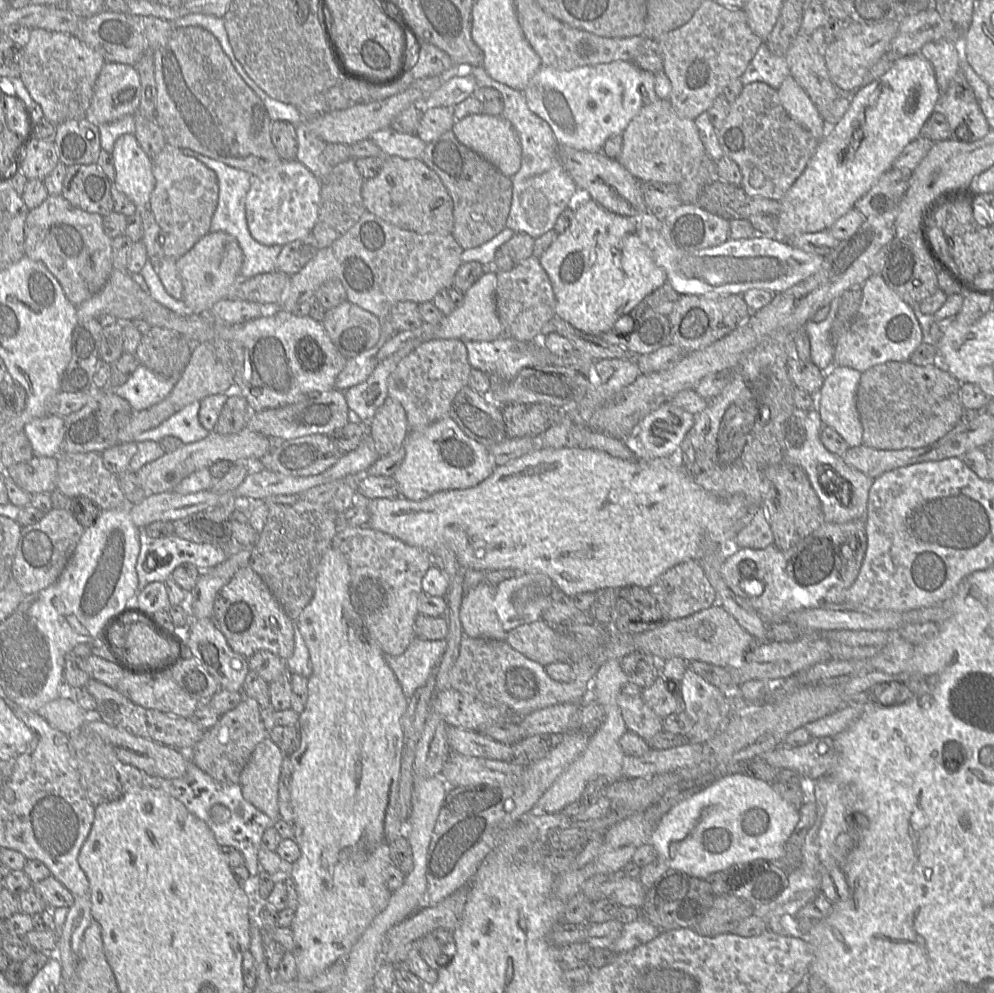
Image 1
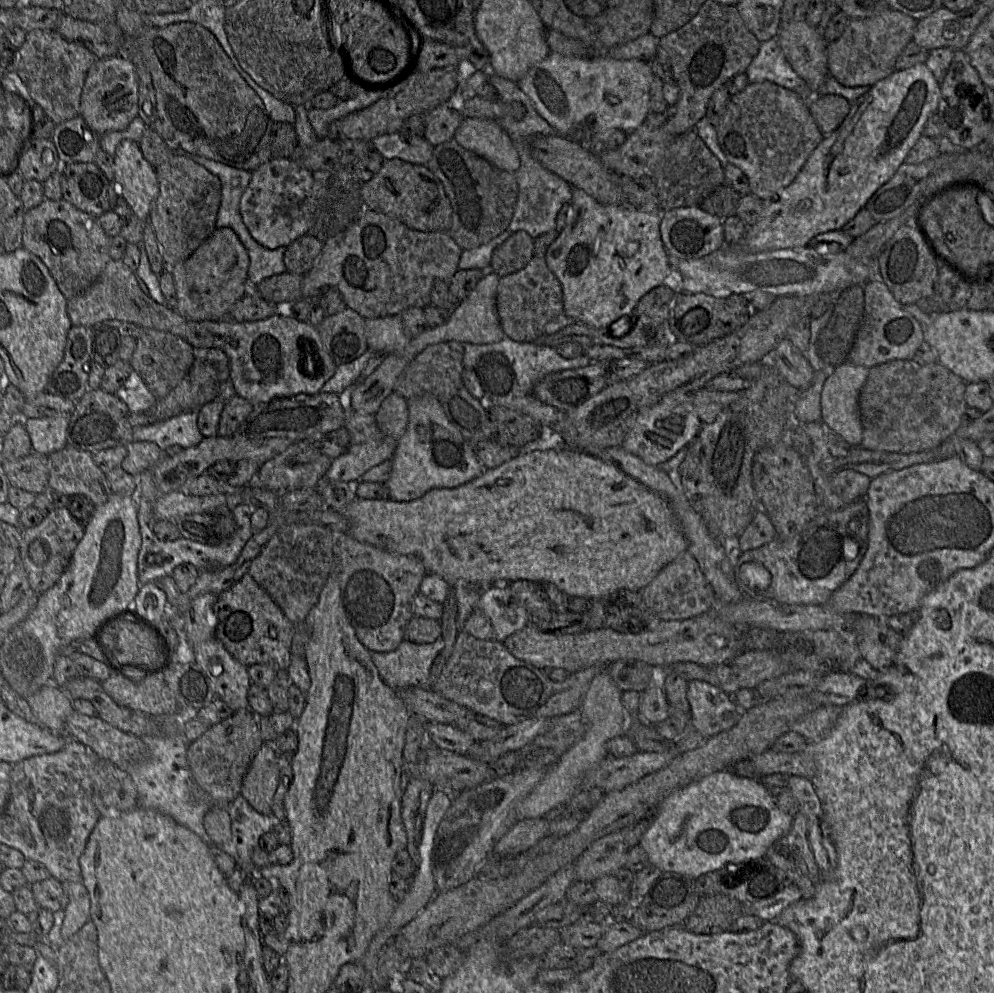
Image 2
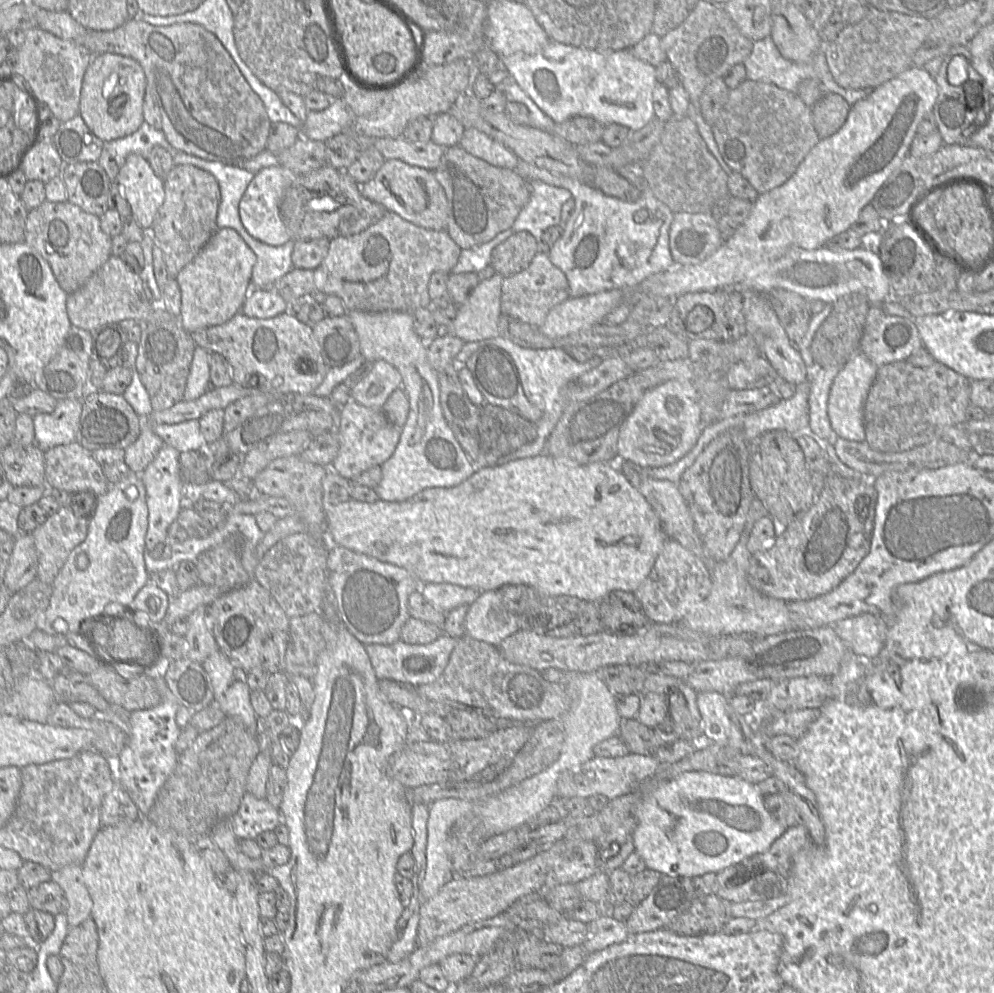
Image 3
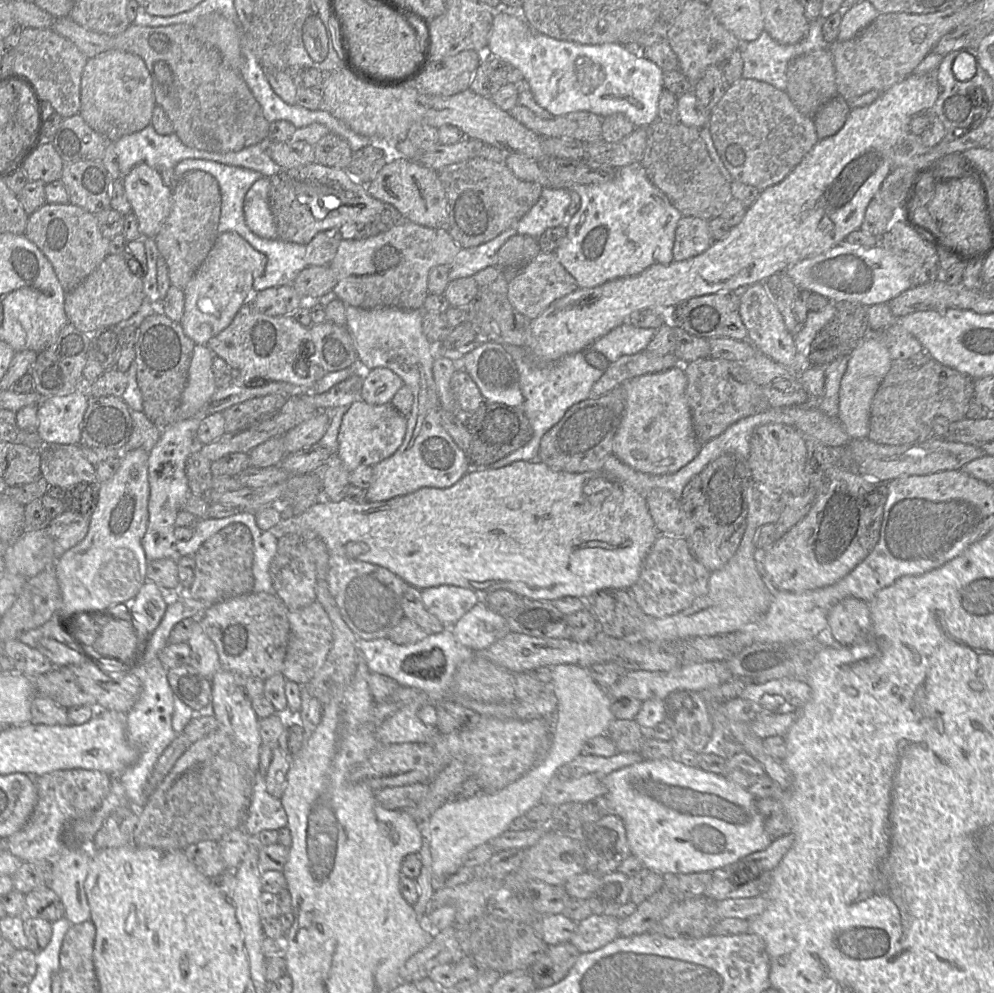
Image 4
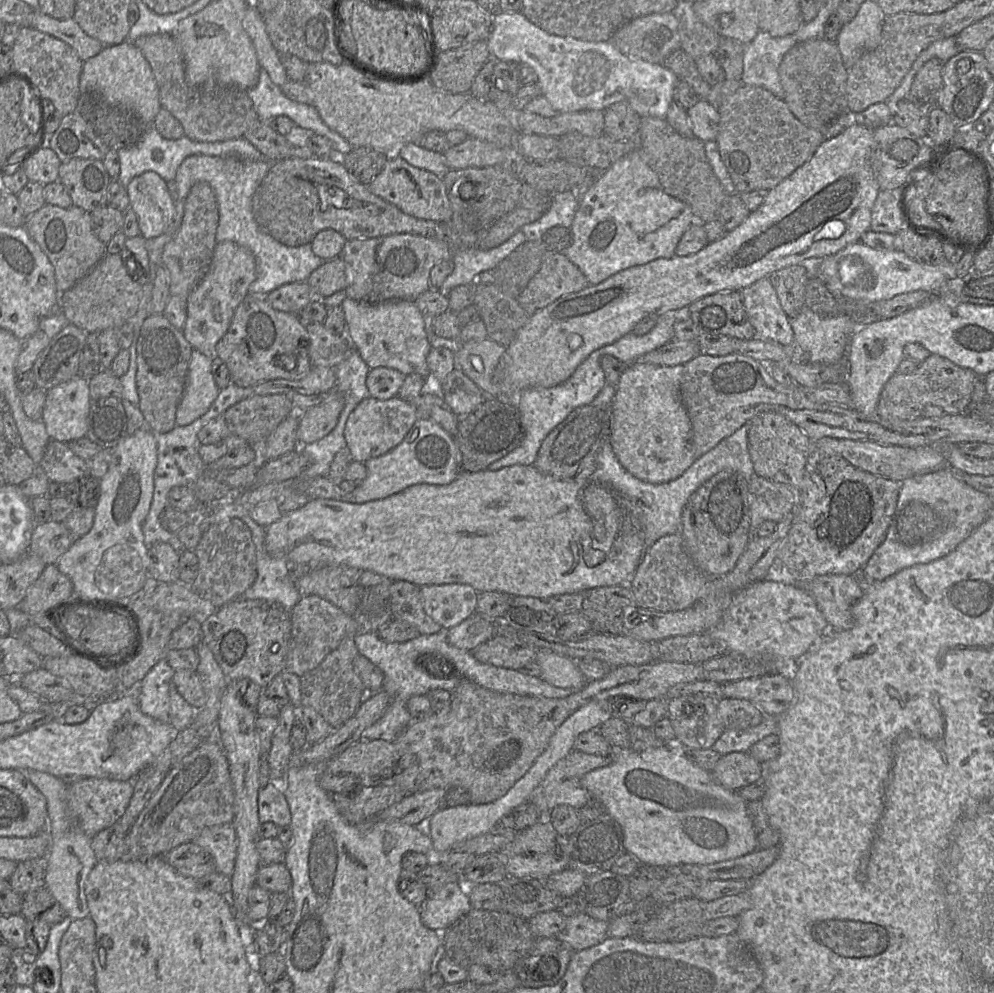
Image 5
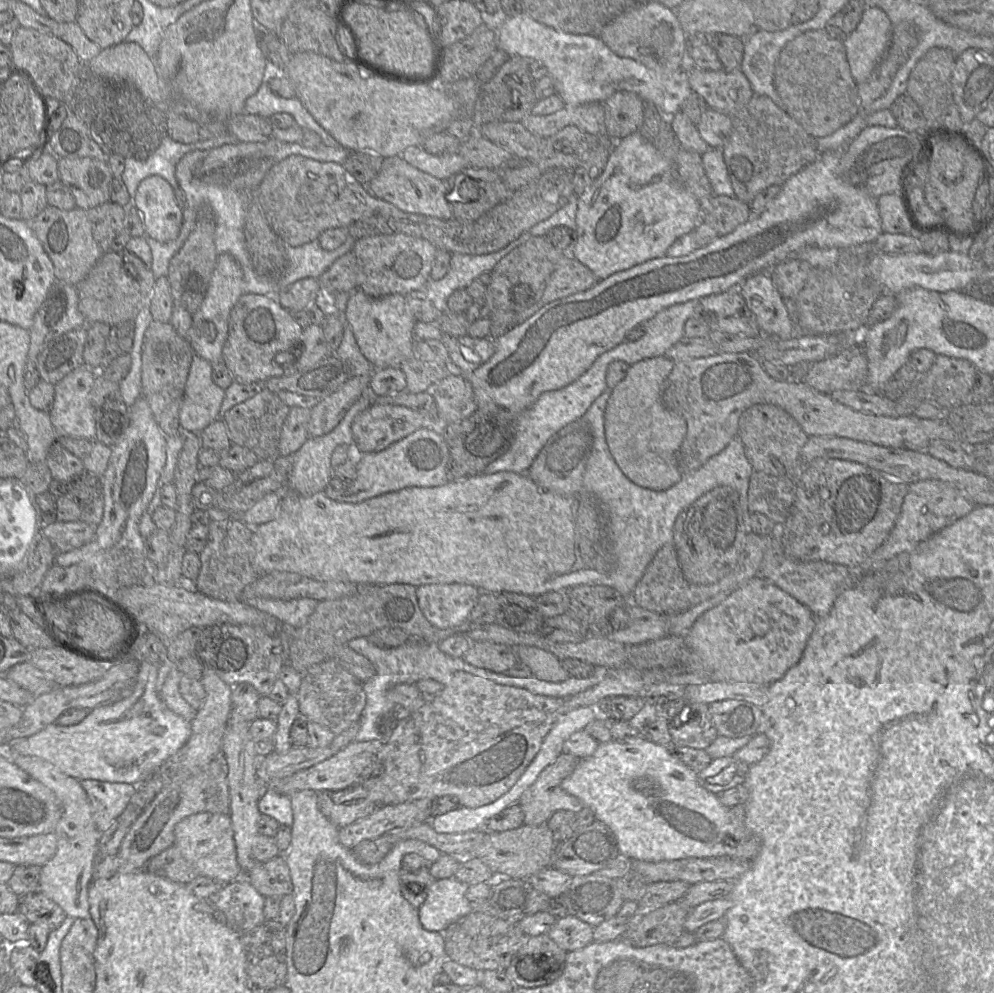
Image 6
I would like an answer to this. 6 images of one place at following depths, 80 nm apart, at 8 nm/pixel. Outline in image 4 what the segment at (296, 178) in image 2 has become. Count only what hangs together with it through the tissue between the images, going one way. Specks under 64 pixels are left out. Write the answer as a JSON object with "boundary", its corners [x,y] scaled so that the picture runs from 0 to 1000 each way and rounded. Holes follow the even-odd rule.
{"boundary":[[[264,177],[248,192],[245,203],[245,220],[251,231],[266,241],[279,241],[279,232],[271,210],[272,180]]]}

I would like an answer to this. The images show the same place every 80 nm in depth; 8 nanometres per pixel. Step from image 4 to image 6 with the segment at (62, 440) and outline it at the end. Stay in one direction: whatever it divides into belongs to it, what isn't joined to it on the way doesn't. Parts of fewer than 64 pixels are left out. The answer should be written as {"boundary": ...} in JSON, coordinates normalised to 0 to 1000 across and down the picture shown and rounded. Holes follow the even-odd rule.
{"boundary":[[[81,368],[66,378],[55,388],[55,398],[49,419],[56,435],[56,444],[60,439],[71,439],[97,444],[97,427],[95,410],[91,403],[91,394],[97,380],[96,374],[87,368]]]}

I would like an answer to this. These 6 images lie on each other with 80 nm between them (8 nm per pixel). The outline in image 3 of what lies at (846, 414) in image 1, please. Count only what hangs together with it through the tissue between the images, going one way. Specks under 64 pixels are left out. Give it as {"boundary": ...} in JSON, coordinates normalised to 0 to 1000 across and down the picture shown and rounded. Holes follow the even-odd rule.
{"boundary":[[[863,352],[840,380],[835,391],[832,410],[833,420],[840,440],[861,445],[870,443],[869,407],[883,371]]]}

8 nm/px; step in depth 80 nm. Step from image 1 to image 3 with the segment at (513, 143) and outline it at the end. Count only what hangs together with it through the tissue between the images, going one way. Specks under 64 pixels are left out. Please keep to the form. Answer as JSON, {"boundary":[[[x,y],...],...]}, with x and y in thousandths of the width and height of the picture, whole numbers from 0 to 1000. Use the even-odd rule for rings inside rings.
{"boundary":[[[468,130],[462,146],[471,154],[497,168],[518,171],[521,158],[501,142],[477,130]]]}

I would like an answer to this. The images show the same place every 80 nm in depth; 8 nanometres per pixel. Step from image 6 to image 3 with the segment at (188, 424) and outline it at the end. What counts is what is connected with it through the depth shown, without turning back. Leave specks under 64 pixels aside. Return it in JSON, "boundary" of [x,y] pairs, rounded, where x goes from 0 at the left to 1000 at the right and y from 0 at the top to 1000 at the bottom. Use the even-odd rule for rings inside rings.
{"boundary":[[[200,348],[196,349],[184,398],[185,403],[196,403],[212,390],[210,360],[210,353]]]}

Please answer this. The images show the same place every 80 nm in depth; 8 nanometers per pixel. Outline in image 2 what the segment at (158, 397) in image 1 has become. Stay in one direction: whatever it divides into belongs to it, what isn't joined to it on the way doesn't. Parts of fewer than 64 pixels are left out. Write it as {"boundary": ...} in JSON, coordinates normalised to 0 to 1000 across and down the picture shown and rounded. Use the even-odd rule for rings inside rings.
{"boundary":[[[135,372],[116,398],[129,409],[131,416],[149,415],[159,404]]]}

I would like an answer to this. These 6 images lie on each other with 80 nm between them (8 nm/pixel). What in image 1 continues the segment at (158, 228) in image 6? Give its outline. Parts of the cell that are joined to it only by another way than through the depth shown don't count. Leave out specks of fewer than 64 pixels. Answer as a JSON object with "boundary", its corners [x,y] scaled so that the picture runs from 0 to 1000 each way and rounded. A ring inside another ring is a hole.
{"boundary":[[[121,137],[115,145],[112,157],[119,189],[135,204],[138,211],[150,209],[156,180],[152,160],[141,148],[136,137]]]}

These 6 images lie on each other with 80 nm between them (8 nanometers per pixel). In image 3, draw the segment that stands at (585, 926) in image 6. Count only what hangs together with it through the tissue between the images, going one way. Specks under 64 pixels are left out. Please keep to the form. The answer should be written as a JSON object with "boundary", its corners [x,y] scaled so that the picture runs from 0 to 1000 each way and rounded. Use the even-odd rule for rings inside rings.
{"boundary":[[[606,920],[592,930],[592,944],[586,951],[595,961],[614,952],[626,949],[634,943],[629,928],[624,928],[612,920]]]}

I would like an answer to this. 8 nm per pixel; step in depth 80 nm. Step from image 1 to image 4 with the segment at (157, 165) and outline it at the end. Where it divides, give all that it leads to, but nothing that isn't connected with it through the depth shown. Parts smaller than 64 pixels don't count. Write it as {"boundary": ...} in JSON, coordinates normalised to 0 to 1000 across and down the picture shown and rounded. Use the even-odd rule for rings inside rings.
{"boundary":[[[193,171],[175,182],[172,196],[170,217],[155,241],[160,257],[168,267],[172,287],[184,292],[205,264],[219,238],[218,229],[221,221],[219,187],[211,175]]]}

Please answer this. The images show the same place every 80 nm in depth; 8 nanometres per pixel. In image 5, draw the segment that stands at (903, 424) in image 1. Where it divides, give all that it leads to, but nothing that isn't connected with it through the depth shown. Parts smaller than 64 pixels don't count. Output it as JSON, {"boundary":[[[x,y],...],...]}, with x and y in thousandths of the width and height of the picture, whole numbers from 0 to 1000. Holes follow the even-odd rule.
{"boundary":[[[937,356],[920,375],[915,377],[901,375],[892,384],[885,397],[880,416],[880,424],[884,425],[889,430],[904,428],[905,425],[929,420],[928,415],[934,408],[946,410],[952,417],[969,417],[978,400],[981,379],[982,377],[977,372],[964,369],[953,361]]]}

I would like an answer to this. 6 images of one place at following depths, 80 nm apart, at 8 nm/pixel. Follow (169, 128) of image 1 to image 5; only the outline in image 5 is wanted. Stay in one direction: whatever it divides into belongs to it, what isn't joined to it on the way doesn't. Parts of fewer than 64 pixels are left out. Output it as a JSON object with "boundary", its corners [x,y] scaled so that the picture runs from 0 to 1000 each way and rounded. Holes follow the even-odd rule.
{"boundary":[[[34,11],[30,27],[68,44],[82,62],[97,56],[106,47],[101,41],[87,34],[73,17],[55,19],[40,11]],[[174,34],[146,35],[134,43],[152,66],[160,91],[162,109],[167,110],[182,124],[185,137],[198,143],[223,143],[245,138],[253,127],[263,123],[247,91],[221,85],[189,85],[184,56]]]}

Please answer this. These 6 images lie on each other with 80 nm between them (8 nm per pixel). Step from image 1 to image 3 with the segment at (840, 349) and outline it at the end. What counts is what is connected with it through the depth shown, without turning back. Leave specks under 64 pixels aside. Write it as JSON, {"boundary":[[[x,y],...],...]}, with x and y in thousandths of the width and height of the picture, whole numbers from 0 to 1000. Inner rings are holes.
{"boundary":[[[875,306],[864,353],[885,370],[889,367],[908,364],[928,349],[928,342],[921,325],[913,320],[892,316],[887,306]]]}

